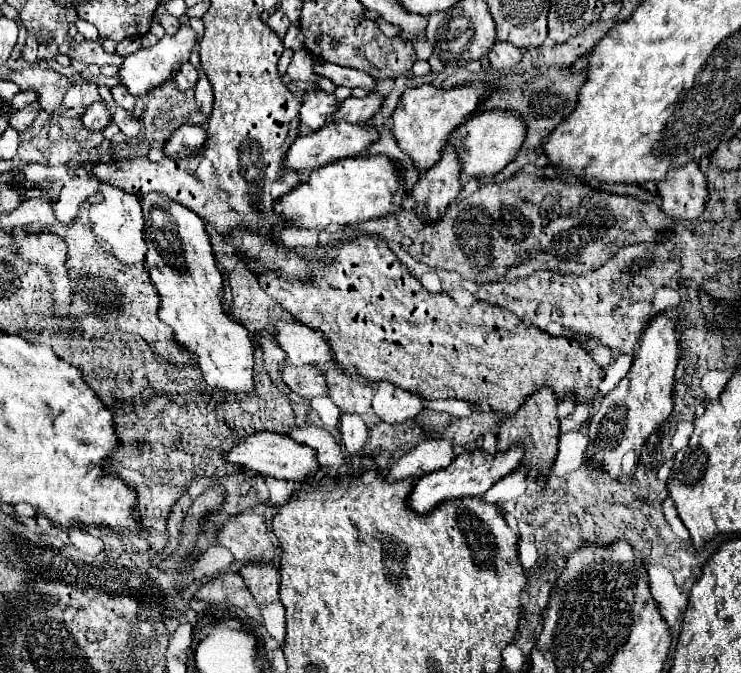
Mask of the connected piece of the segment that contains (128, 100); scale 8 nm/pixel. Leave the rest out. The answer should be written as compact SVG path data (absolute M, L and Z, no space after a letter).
M117 85L117 87L111 87L111 95L115 99L115 103L127 111L133 111L135 107L135 97L131 93L127 93L127 89L123 89L123 85Z

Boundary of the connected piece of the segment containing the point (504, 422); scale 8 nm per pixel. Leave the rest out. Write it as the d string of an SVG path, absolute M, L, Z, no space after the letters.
M541 387L531 397L527 397L527 401L519 407L517 413L505 415L501 419L499 433L497 433L497 451L505 451L511 445L521 443L525 447L525 455L529 459L537 459L537 463L521 463L521 465L527 467L527 471L533 473L533 475L549 473L551 465L553 465L553 459L555 459L555 453L557 453L557 439L559 439L557 403L559 401L557 401L551 387Z

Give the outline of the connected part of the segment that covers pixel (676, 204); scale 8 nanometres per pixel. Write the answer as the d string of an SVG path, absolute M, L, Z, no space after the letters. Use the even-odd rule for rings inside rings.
M683 165L683 169L671 169L663 181L657 183L657 191L661 197L661 209L669 215L681 219L697 219L703 213L703 205L707 201L707 181L699 165Z

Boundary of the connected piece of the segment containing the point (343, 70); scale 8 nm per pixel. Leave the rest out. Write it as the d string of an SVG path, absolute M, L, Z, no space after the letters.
M317 59L313 63L313 71L319 77L331 79L337 87L339 85L345 85L345 87L363 87L367 91L373 91L373 87L375 87L375 79L371 79L367 73L355 71L355 69L349 69L349 67L341 67L341 65L333 65L333 63L327 63L327 61L319 61Z

